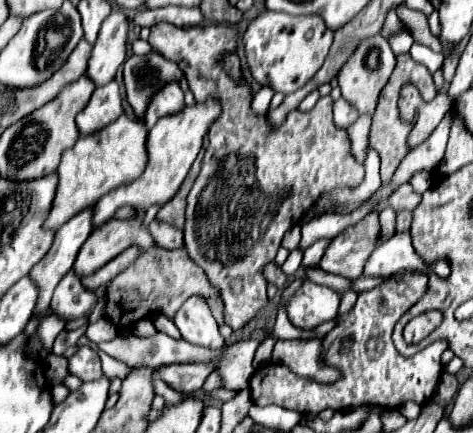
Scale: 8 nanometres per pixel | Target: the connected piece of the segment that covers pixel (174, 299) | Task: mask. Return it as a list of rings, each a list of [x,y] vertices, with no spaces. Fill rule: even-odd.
[[[147,249],[131,267],[119,273],[113,281],[107,283],[107,311],[105,317],[115,323],[115,307],[117,307],[117,325],[127,327],[133,325],[137,319],[149,317],[163,311],[167,317],[173,317],[177,309],[187,301],[191,295],[205,295],[211,313],[221,325],[223,321],[223,301],[219,289],[211,285],[207,273],[187,255],[185,249]]]

